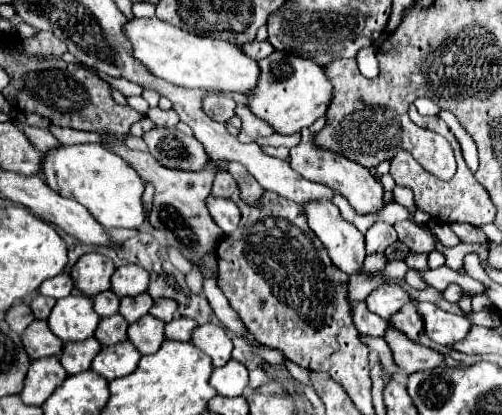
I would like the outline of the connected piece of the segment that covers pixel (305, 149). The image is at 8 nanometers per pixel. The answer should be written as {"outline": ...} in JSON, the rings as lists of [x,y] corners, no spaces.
{"outline":[[[308,128],[301,130],[301,142],[297,146],[291,148],[291,168],[297,170],[303,178],[311,180],[311,182],[319,182],[329,186],[333,192],[341,192],[349,204],[359,212],[359,214],[369,214],[369,212],[377,212],[383,208],[383,186],[381,182],[377,182],[367,168],[363,168],[361,164],[331,152],[331,150],[323,150],[319,146],[315,146],[311,138],[311,133]]]}

